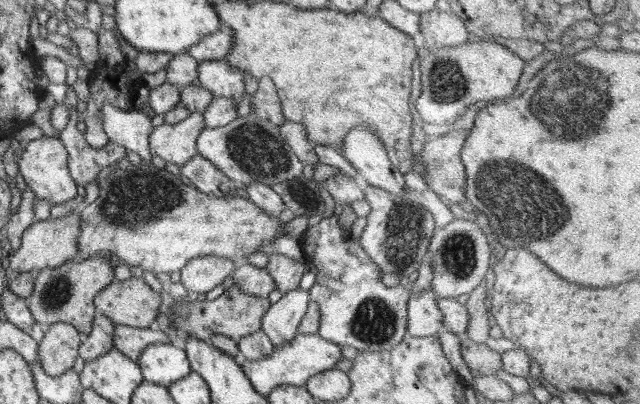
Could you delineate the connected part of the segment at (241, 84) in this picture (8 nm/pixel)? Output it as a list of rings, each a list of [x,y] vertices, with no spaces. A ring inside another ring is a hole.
[[[226,60],[198,62],[198,79],[213,97],[225,97],[240,103],[246,93],[243,70]]]

